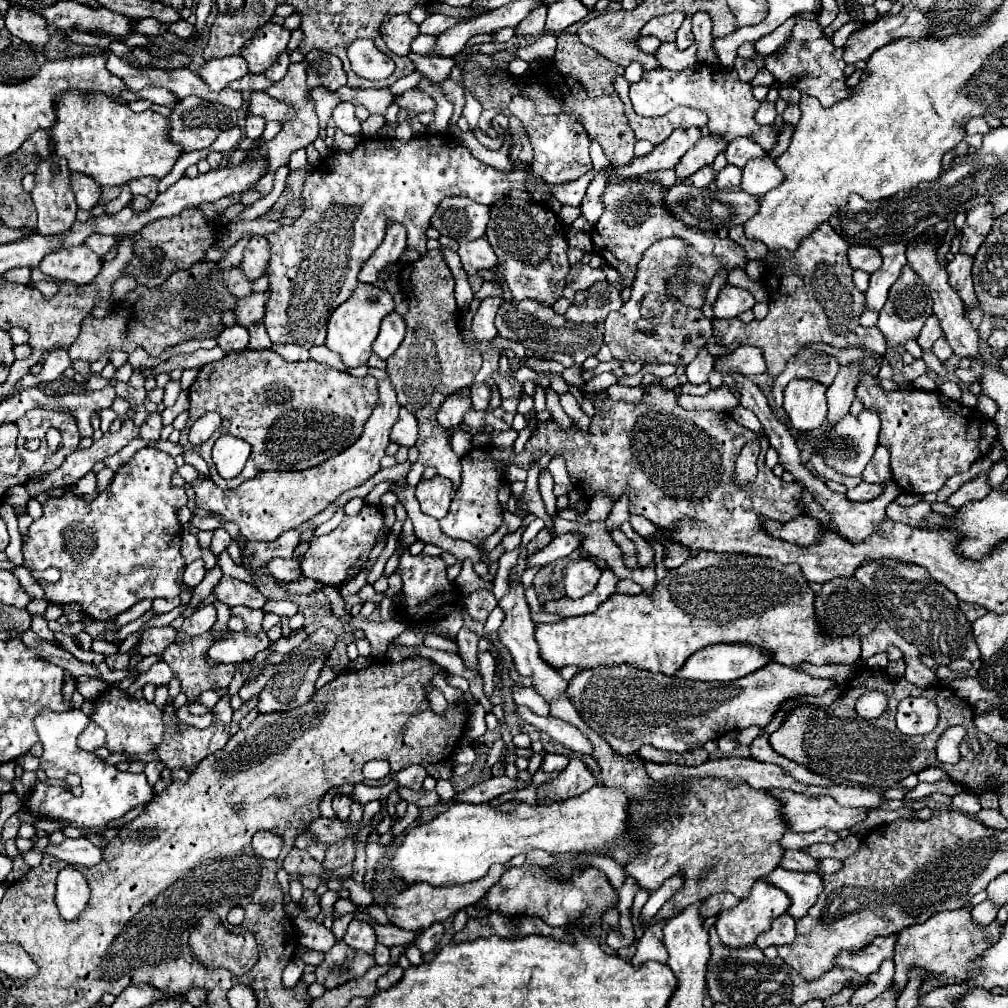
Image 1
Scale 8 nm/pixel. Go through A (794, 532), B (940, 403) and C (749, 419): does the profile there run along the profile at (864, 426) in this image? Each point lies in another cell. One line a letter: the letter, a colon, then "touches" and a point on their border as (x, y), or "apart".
A: apart
B: touches (880, 420)
C: apart

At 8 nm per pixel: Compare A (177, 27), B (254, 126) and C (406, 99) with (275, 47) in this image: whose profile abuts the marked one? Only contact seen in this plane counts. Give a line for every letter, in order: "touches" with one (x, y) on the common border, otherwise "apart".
A: apart
B: apart
C: apart

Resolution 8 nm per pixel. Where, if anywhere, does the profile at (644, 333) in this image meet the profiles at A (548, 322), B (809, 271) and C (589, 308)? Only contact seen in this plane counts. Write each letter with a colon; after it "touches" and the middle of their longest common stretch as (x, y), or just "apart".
A: touches (603, 333)
B: touches (712, 329)
C: touches (609, 314)

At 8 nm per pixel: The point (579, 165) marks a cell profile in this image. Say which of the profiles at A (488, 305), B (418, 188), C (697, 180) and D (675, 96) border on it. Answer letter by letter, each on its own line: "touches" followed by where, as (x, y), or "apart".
A: apart
B: touches (531, 170)
C: apart
D: apart

